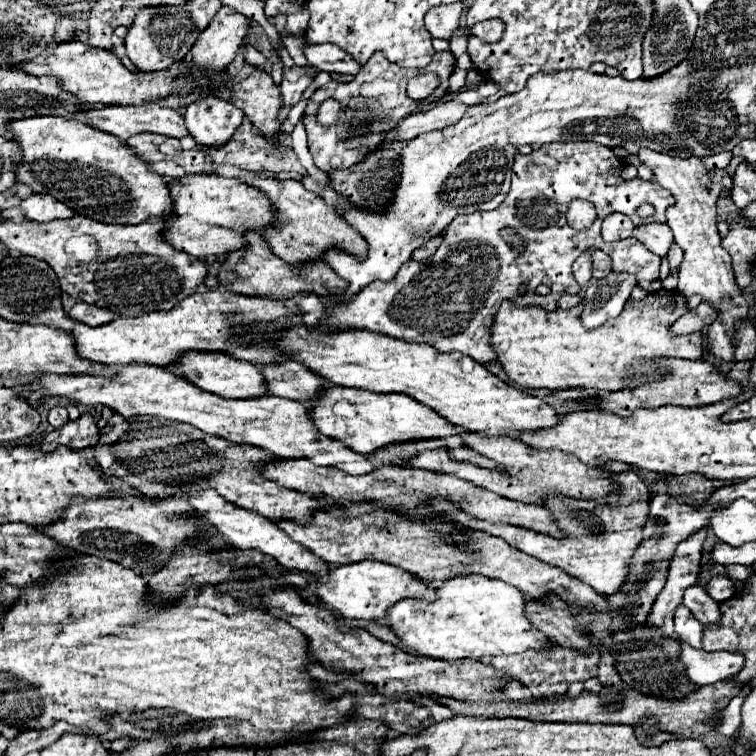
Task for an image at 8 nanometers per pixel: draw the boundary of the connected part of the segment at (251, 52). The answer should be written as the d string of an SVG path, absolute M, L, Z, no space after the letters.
M245 46L243 50L245 50L245 58L251 66L265 66L267 64L267 58L259 50L255 50L253 46Z

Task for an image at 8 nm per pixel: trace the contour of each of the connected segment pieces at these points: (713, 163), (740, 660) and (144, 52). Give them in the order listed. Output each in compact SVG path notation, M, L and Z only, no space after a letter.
M719 152L719 154L715 154L715 156L703 158L703 164L709 166L709 168L727 168L729 162L731 162L731 158L733 158L731 152Z
M681 644L681 664L687 668L687 676L697 686L729 680L745 666L745 658L739 652L705 652Z
M147 6L141 8L135 22L131 24L127 36L125 36L125 48L131 58L131 62L141 70L141 72L155 72L155 70L165 70L167 68L167 48L169 40L181 30L181 28L193 28L195 22L191 20L189 12L183 6Z

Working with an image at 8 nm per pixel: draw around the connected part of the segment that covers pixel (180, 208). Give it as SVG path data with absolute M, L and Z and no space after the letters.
M191 174L181 180L173 180L169 190L175 214L167 220L167 228L163 232L165 240L177 250L197 258L227 256L229 252L247 246L247 232L263 230L277 220L275 208L267 194L235 178L223 178L217 174Z

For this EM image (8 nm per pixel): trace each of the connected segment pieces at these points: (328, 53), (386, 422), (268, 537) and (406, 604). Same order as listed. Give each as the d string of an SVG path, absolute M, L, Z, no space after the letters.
M305 44L305 58L311 68L317 72L337 72L337 74L357 74L359 64L337 46L331 44L319 44L319 46L307 46Z
M329 388L323 392L323 398L319 398L311 410L311 416L315 420L315 426L323 430L325 436L333 440L341 440L347 448L359 454L373 454L381 448L413 442L413 440L425 440L425 438L443 438L449 440L447 446L451 446L451 460L459 462L471 462L481 468L491 468L503 472L503 466L497 462L477 454L465 442L461 440L455 426L451 426L443 416L435 414L435 410L415 402L411 396L403 394L375 394L367 390L357 388Z
M207 488L207 490L201 492L201 496L191 498L191 504L197 508L201 520L207 520L209 524L213 524L217 528L217 532L221 536L225 536L237 548L243 548L243 550L249 550L249 548L261 550L261 552L273 556L287 570L299 570L299 572L309 572L309 574L317 574L317 576L329 574L327 562L321 562L319 558L315 558L315 554L309 554L309 550L303 548L303 544L291 540L277 526L277 522L273 522L273 520L269 520L269 518L265 518L265 516L261 516L257 512L249 512L245 508L235 506L233 502L225 500L223 496L219 496L213 488Z
M475 574L455 576L437 588L435 602L401 600L389 610L391 614L387 614L387 620L405 646L423 656L447 662L547 650L553 646L553 640L529 622L525 616L527 602L529 598L521 590L505 582Z

